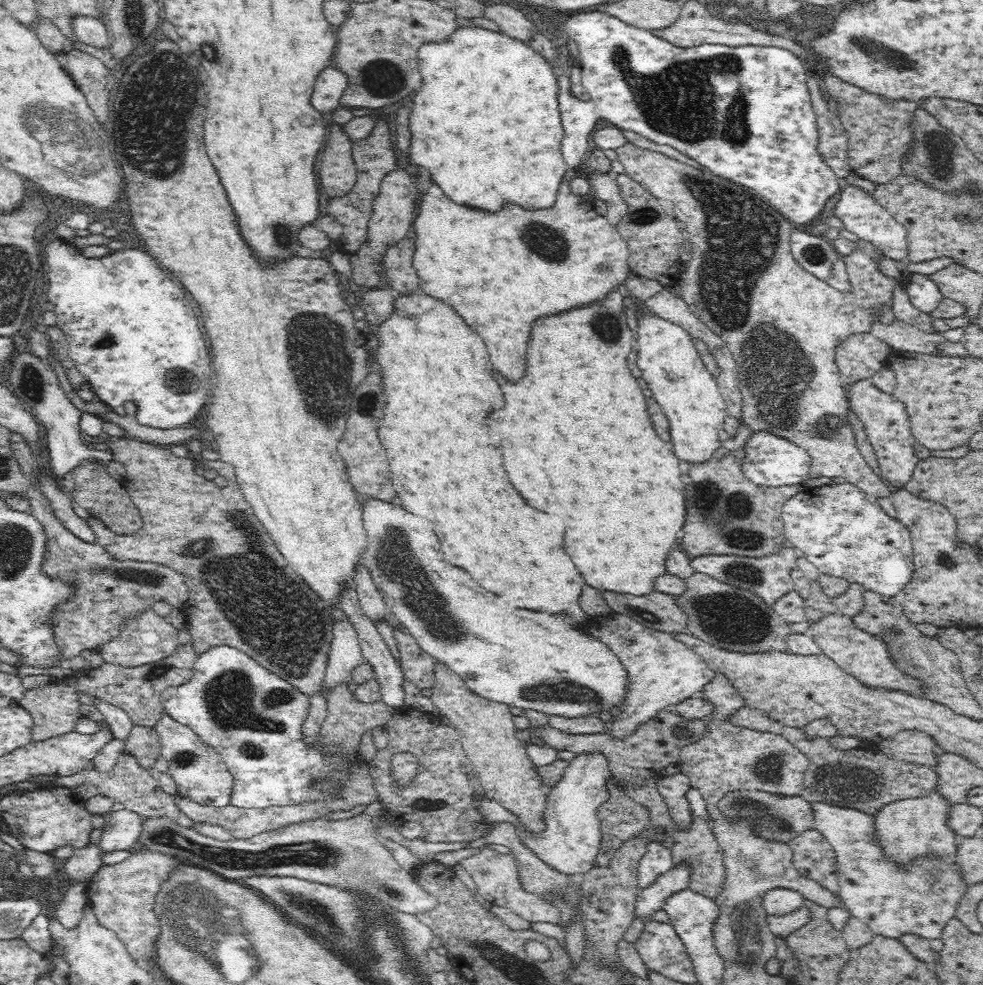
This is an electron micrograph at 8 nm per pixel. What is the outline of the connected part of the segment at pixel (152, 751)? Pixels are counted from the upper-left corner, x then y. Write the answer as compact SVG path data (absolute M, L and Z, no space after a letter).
M133 726L124 741L125 752L136 757L138 764L150 769L162 756L160 736L153 727Z

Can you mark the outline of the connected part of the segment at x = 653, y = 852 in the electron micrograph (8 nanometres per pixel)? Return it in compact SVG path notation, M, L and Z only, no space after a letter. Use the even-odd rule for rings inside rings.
M658 838L649 842L646 848L646 852L637 864L636 880L638 890L647 888L648 884L652 884L660 874L668 872L668 868L672 868L672 864L674 864L672 851Z

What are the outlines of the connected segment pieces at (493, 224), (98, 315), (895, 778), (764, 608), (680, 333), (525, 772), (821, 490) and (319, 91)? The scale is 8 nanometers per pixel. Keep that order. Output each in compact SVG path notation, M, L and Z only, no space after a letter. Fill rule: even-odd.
M568 170L568 176L559 184L557 200L550 208L542 210L530 212L520 206L504 206L496 214L474 210L454 204L434 184L430 184L428 192L418 201L412 226L415 239L412 267L420 278L420 288L424 294L452 306L462 320L480 334L494 370L498 370L508 382L516 382L524 376L526 346L534 320L605 299L608 292L616 290L632 273L628 264L630 247L625 238L616 226L593 210L592 202L576 196L570 189L569 181L582 174L583 170Z
M60 238L44 248L48 264L48 298L54 304L56 324L64 333L68 356L94 391L110 410L123 418L126 402L136 404L136 420L152 428L178 428L193 422L204 406L206 398L176 394L168 386L168 372L176 368L198 368L198 360L210 364L209 347L198 328L198 318L192 304L186 300L182 288L170 280L154 258L140 250L120 250L104 258L84 258L72 243L65 244Z
M877 747L864 750L864 768L856 766L856 760L850 764L830 762L828 766L820 766L816 772L816 788L820 792L834 792L832 800L825 802L835 807L856 807L868 814L875 815L885 804L902 800L910 796L924 796L928 789L936 789L935 769L928 765L918 765L896 761ZM896 786L906 786L908 794L894 794Z
M695 572L685 578L686 590L675 597L687 614L690 634L703 642L730 652L788 654L787 637L790 626L755 592L720 582L707 574Z
M654 315L638 319L638 368L652 398L662 406L670 422L674 454L690 464L707 461L721 447L718 432L727 417L726 405L714 377L704 367L692 337L682 327Z
M439 661L432 668L432 677L430 692L437 713L447 716L452 722L450 725L459 733L459 742L485 790L486 797L511 810L529 830L538 832L540 828L544 828L542 812L546 794L551 788L544 786L542 779L534 771L534 765L524 751L525 746L512 721L510 706L478 696Z
M855 484L822 485L796 488L781 507L785 538L800 548L805 557L816 565L821 574L840 576L851 583L860 583L872 592L894 597L912 576L912 541L908 530L898 519L890 517L876 498L860 490Z
M332 64L326 66L314 82L314 94L312 94L314 108L321 113L327 113L342 107L338 100L346 87L347 74Z

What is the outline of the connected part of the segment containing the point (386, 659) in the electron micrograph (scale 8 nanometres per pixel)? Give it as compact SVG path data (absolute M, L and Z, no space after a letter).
M354 586L348 587L341 592L341 597L338 600L339 608L346 613L346 618L354 627L357 632L358 644L360 645L360 650L367 663L372 665L374 668L374 673L378 685L380 685L380 694L382 695L381 700L394 708L399 708L405 706L404 702L404 689L402 689L402 678L403 671L401 667L398 667L398 663L394 661L388 645L382 639L382 636L378 632L375 624L373 624L363 613L358 603L358 597Z

